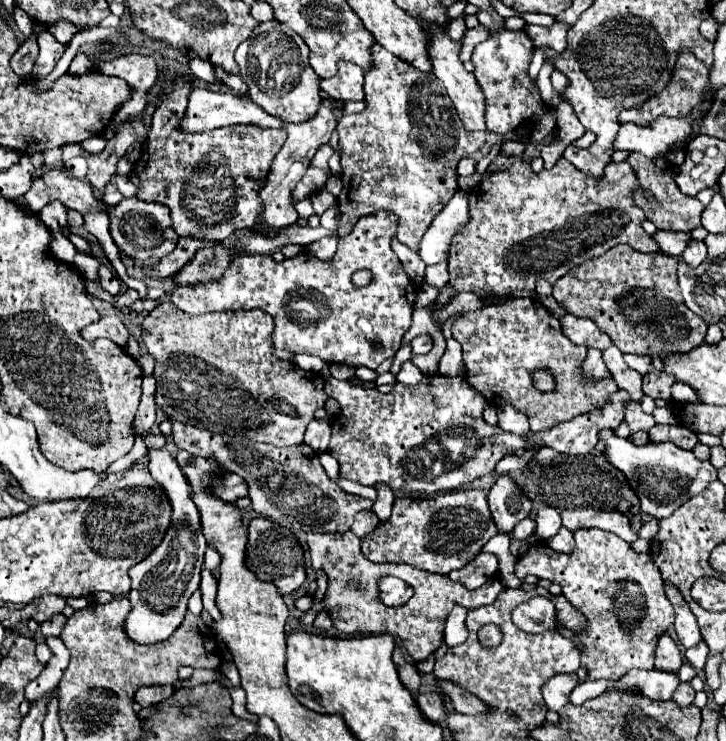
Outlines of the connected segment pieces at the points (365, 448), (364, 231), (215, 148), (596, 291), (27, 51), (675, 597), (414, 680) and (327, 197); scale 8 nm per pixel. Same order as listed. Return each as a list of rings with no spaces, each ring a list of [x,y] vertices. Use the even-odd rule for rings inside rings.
[[[440,373],[424,375],[424,379],[418,385],[396,383],[388,395],[380,393],[378,389],[352,385],[350,381],[338,381],[338,379],[328,379],[324,389],[330,397],[334,397],[340,403],[338,417],[330,421],[332,439],[328,445],[328,453],[340,463],[340,475],[362,485],[386,483],[392,485],[392,491],[408,497],[416,497],[420,493],[432,495],[438,491],[460,489],[462,485],[468,485],[478,477],[490,475],[500,459],[514,455],[514,451],[518,449],[524,449],[528,441],[538,447],[548,445],[554,451],[566,455],[586,455],[596,447],[598,443],[596,433],[600,429],[616,429],[622,423],[624,407],[630,401],[630,395],[618,389],[606,399],[606,403],[600,409],[592,409],[570,421],[562,421],[546,431],[538,431],[538,433],[528,431],[524,435],[516,435],[516,433],[502,431],[500,427],[492,427],[484,421],[482,411],[486,403],[482,401],[480,393],[476,393],[476,389],[472,389],[466,377],[462,375],[458,377],[446,377]]]
[[[378,211],[362,217],[352,233],[338,241],[338,251],[330,261],[320,261],[308,253],[284,259],[282,263],[276,263],[268,255],[240,255],[220,279],[204,285],[178,287],[170,299],[178,309],[192,315],[230,311],[234,307],[264,309],[274,318],[272,343],[276,349],[294,355],[318,355],[330,365],[364,365],[376,369],[398,351],[404,333],[410,327],[416,301],[416,287],[390,247],[390,237],[394,235],[396,215]],[[358,269],[368,269],[376,275],[370,287],[356,289],[352,285],[350,275]],[[376,339],[382,343],[380,349],[372,345]]]
[[[180,73],[172,83],[172,91],[162,101],[162,105],[154,111],[152,117],[152,131],[142,145],[142,155],[134,163],[130,179],[136,185],[136,197],[140,201],[154,201],[162,203],[170,209],[172,225],[178,235],[182,237],[200,237],[200,239],[224,239],[236,229],[256,225],[262,213],[260,201],[260,187],[264,187],[266,175],[270,173],[272,157],[280,151],[284,143],[284,129],[260,129],[254,125],[234,125],[234,127],[220,127],[204,133],[188,133],[180,127],[184,117],[186,105],[191,92],[195,89],[198,79]]]
[[[616,245],[604,257],[586,261],[576,269],[570,269],[554,283],[552,297],[572,315],[592,319],[600,331],[610,335],[612,343],[622,353],[634,355],[664,355],[664,353],[688,353],[704,343],[708,325],[684,305],[682,293],[676,281],[676,259],[660,253],[640,253],[628,245]]]
[[[32,35],[32,39],[24,41],[22,47],[14,53],[12,57],[12,69],[14,73],[22,75],[22,77],[30,77],[32,75],[32,67],[34,67],[34,59],[38,55],[38,43],[36,43],[38,35]]]
[[[664,581],[664,591],[666,591],[666,597],[668,597],[668,601],[670,601],[674,608],[674,613],[676,613],[674,627],[676,627],[680,643],[686,649],[698,645],[702,641],[702,637],[700,637],[700,629],[696,625],[696,619],[694,619],[690,607],[688,607],[688,603],[680,595],[680,591],[672,583],[668,583],[668,581]]]
[[[400,647],[394,649],[394,663],[396,663],[398,675],[400,675],[400,681],[404,683],[404,687],[406,687],[410,693],[418,693],[418,687],[420,687],[418,669],[406,661],[406,657],[404,657],[404,653],[402,653]]]
[[[320,189],[320,191],[316,191],[314,195],[310,195],[310,199],[312,199],[312,205],[314,205],[314,211],[316,211],[316,215],[322,215],[330,205],[334,205],[336,203],[336,199],[334,199],[334,195],[330,195],[326,189]]]

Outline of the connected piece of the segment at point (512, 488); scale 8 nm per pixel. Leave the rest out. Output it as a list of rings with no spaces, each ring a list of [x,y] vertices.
[[[508,475],[498,477],[496,483],[492,485],[488,493],[488,505],[502,533],[510,533],[514,525],[526,519],[532,509],[532,501]]]

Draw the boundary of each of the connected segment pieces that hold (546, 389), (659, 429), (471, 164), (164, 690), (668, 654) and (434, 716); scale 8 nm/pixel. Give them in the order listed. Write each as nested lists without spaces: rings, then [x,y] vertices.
[[[540,369],[540,371],[534,371],[532,373],[532,383],[534,383],[534,389],[538,389],[540,393],[552,393],[556,389],[556,379],[550,371],[546,369]]]
[[[654,425],[648,435],[650,435],[650,441],[654,443],[662,443],[662,441],[670,441],[668,437],[668,431],[670,431],[670,425]]]
[[[464,157],[464,159],[460,159],[460,163],[458,163],[458,175],[464,175],[464,177],[474,175],[476,163],[478,163],[476,157]]]
[[[152,685],[152,687],[138,687],[134,701],[140,707],[150,707],[156,705],[156,701],[162,701],[162,697],[170,697],[174,691],[172,685]]]
[[[662,633],[656,645],[656,669],[678,671],[680,665],[682,665],[682,655],[676,641],[668,633]]]
[[[422,693],[416,697],[416,705],[426,721],[438,721],[444,717],[444,703],[438,693]]]

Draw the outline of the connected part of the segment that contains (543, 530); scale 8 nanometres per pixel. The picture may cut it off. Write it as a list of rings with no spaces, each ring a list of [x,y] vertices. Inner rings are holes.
[[[542,507],[542,509],[538,509],[534,521],[536,521],[536,531],[534,531],[534,535],[540,537],[540,539],[552,537],[552,535],[562,527],[562,523],[560,523],[560,513],[558,513],[556,509],[552,509],[552,507]]]

